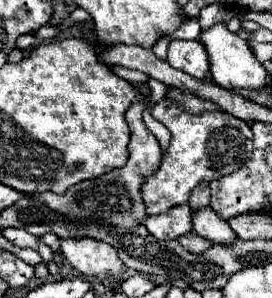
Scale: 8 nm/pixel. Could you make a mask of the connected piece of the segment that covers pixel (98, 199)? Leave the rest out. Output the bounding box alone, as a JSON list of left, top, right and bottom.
[33,95,163,227]

